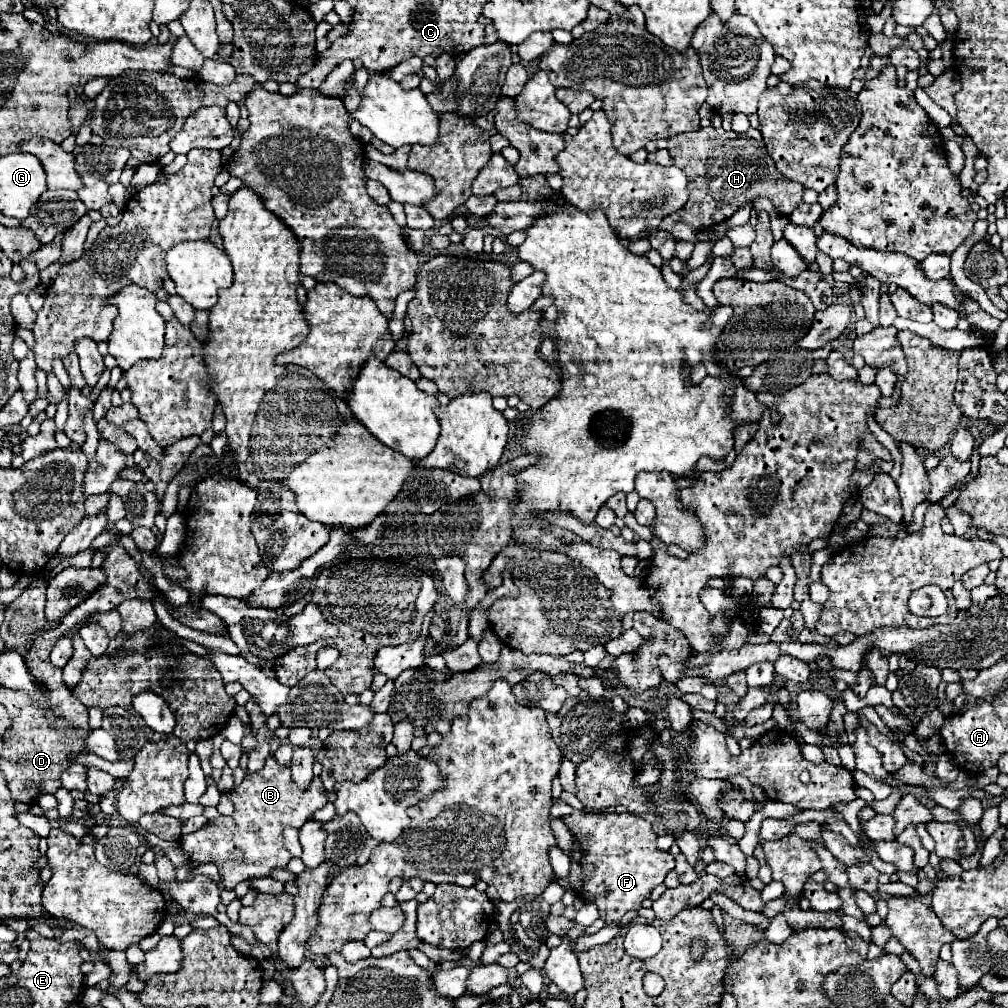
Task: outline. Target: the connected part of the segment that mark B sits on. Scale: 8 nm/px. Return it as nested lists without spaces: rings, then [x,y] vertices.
[[[269,755],[259,773],[247,775],[239,787],[231,789],[231,801],[235,811],[229,817],[217,817],[203,829],[179,839],[183,853],[191,861],[215,863],[219,867],[223,889],[235,889],[235,885],[241,881],[269,877],[275,869],[285,869],[291,853],[283,845],[283,829],[289,825],[301,827],[327,803],[327,795],[323,793],[323,783],[319,777],[313,779],[307,791],[297,789],[291,779],[291,769],[279,765],[275,757]]]

